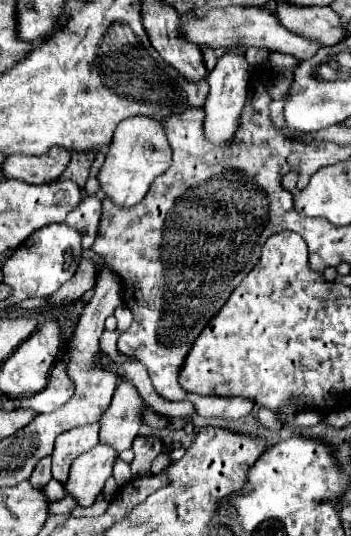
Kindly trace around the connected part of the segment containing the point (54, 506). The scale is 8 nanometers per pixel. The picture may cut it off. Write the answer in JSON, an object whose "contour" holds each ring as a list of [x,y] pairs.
{"contour":[[[64,497],[60,501],[50,501],[48,507],[50,513],[70,513],[74,509],[74,501],[70,501],[70,497]]]}

